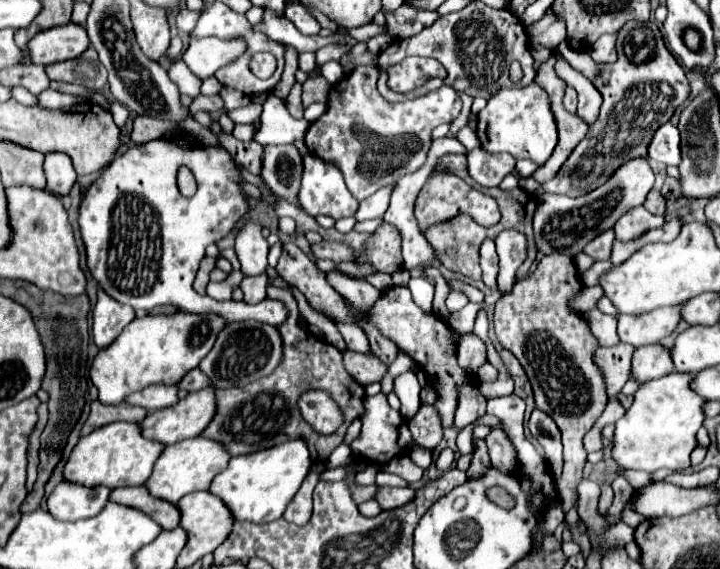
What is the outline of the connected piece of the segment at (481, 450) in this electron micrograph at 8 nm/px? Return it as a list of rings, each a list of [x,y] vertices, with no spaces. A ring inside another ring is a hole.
[[[477,441],[477,451],[473,455],[473,461],[467,469],[467,477],[477,477],[477,475],[483,475],[483,471],[487,471],[487,467],[491,467],[489,463],[489,455],[487,455],[487,447],[483,441]]]

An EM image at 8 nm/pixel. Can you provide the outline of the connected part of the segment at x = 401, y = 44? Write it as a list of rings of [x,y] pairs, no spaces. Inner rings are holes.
[[[473,1],[469,7],[465,7],[459,13],[443,15],[439,23],[431,25],[429,29],[423,29],[419,35],[411,39],[395,39],[379,55],[380,76],[377,87],[381,95],[389,102],[406,101],[437,90],[441,85],[449,85],[457,93],[467,93],[471,97],[481,95],[489,99],[499,89],[513,85],[509,79],[509,65],[517,59],[523,59],[523,85],[527,85],[535,79],[535,69],[533,69],[525,25],[509,9],[493,9],[481,1]],[[409,55],[437,59],[447,69],[447,79],[430,78],[423,86],[402,95],[393,92],[387,86],[387,69]]]

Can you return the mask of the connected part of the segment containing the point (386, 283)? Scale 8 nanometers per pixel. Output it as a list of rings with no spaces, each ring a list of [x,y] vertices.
[[[377,271],[374,274],[368,276],[355,276],[352,274],[348,274],[352,278],[357,278],[359,280],[365,280],[372,284],[378,290],[386,291],[387,289],[394,286],[391,275],[387,273],[382,273]]]

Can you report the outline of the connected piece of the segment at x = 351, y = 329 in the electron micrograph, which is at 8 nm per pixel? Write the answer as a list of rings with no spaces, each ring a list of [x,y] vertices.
[[[323,311],[323,315],[329,317],[335,323],[335,327],[339,329],[339,333],[343,335],[343,339],[347,343],[347,349],[353,349],[353,351],[369,351],[367,337],[365,337],[365,333],[363,333],[363,329],[359,325],[353,325],[353,323],[337,323],[335,317],[327,315],[325,311]]]

